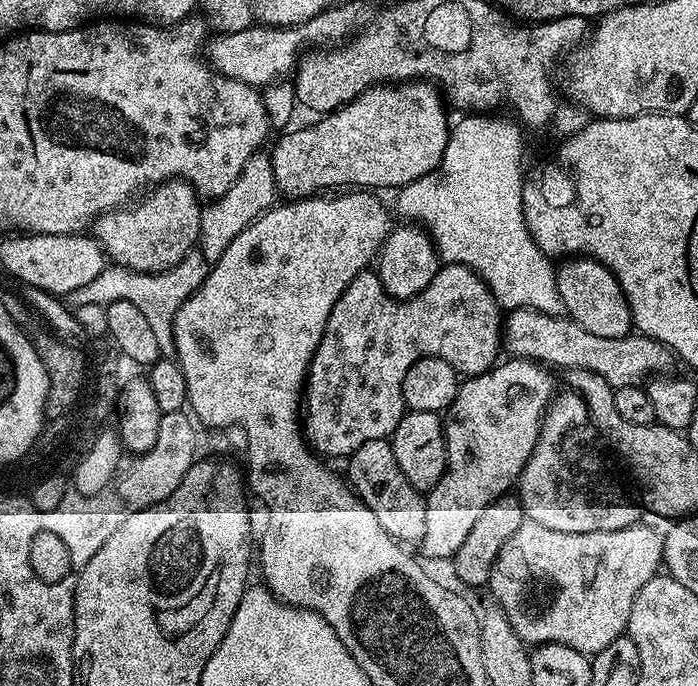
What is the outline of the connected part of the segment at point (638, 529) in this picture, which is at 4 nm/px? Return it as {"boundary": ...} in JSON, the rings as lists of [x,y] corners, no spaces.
{"boundary":[[[526,522],[510,542],[502,546],[486,588],[492,591],[491,599],[504,611],[510,626],[514,626],[514,634],[518,634],[525,645],[561,644],[591,658],[606,650],[614,638],[625,635],[634,598],[638,598],[638,590],[661,571],[663,558],[663,535],[656,533],[647,522],[622,530],[598,530],[594,534],[566,534]]]}

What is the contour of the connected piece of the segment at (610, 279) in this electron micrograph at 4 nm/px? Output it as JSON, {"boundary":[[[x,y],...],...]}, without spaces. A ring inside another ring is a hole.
{"boundary":[[[568,258],[556,268],[558,294],[562,294],[564,311],[578,326],[598,334],[598,338],[622,338],[633,331],[630,306],[614,274],[604,264],[591,258]]]}

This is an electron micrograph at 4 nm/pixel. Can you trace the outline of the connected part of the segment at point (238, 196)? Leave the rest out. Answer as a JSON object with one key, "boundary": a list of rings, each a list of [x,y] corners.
{"boundary":[[[257,154],[246,162],[242,174],[226,190],[224,196],[217,196],[211,202],[203,205],[200,214],[200,238],[198,241],[198,251],[209,262],[215,262],[226,254],[226,246],[246,230],[259,216],[267,212],[269,208],[277,203],[278,193],[274,182],[274,170],[272,169],[272,158],[268,154]]]}

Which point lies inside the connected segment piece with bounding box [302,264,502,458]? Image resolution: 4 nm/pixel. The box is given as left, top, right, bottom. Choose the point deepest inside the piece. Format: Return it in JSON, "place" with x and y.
{"place":[371,339]}

